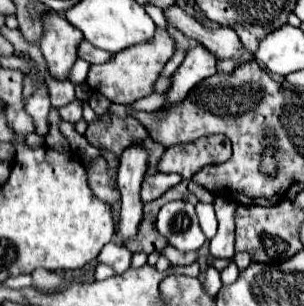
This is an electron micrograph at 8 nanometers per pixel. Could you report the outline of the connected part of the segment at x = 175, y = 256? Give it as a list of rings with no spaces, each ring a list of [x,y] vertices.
[[[166,245],[162,249],[162,255],[170,261],[172,267],[178,267],[178,265],[190,265],[196,261],[196,253],[180,253],[178,249],[172,249],[172,245]]]

